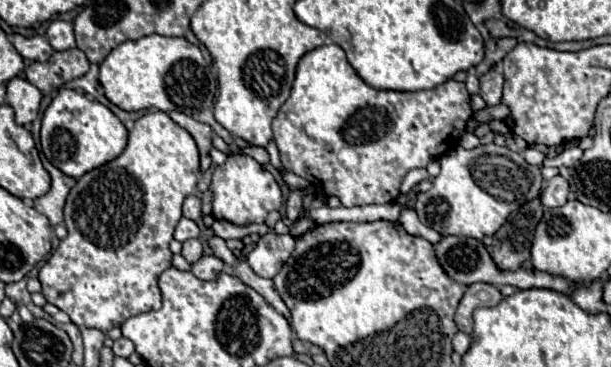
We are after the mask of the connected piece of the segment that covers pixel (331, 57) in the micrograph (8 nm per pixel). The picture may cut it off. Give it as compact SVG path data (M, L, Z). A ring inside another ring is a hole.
M323 45L301 57L289 99L273 119L273 135L285 169L319 187L323 195L335 195L345 207L393 203L407 171L427 167L431 159L451 151L473 115L471 95L465 83L455 79L429 91L379 91L369 87L351 67L339 45Z

